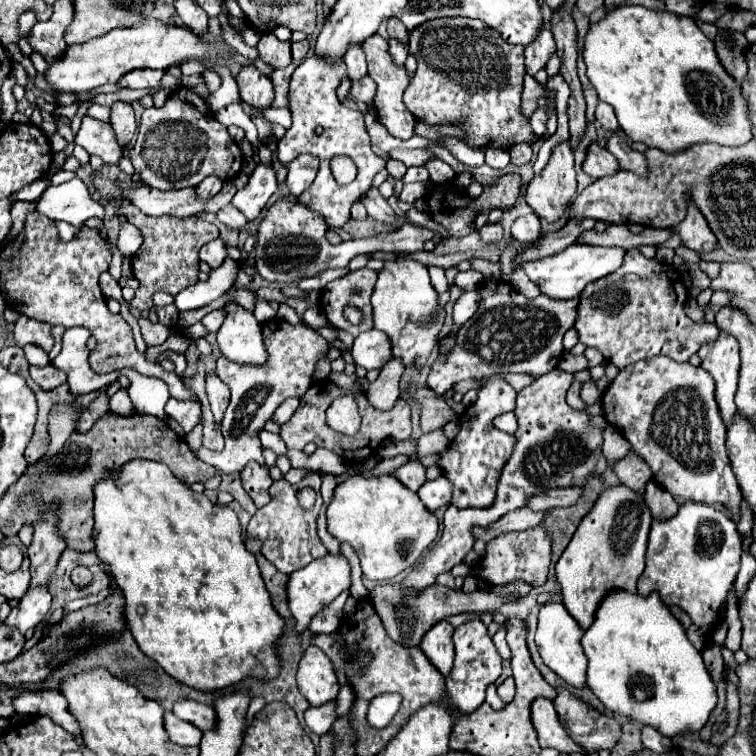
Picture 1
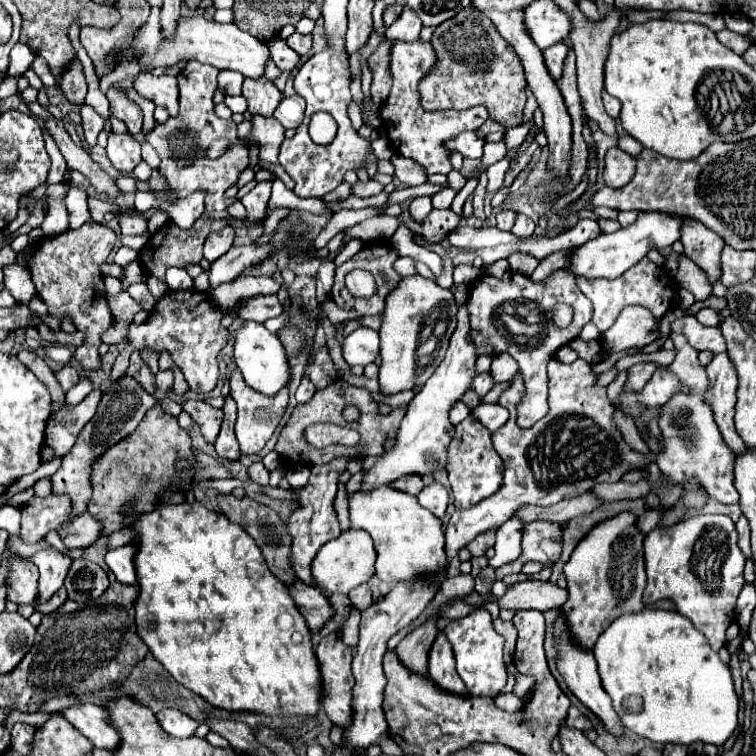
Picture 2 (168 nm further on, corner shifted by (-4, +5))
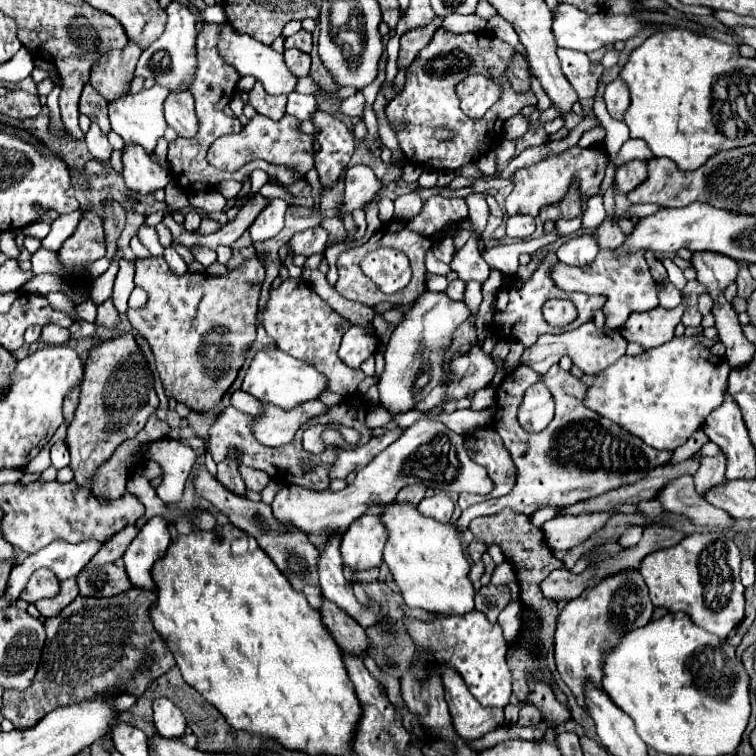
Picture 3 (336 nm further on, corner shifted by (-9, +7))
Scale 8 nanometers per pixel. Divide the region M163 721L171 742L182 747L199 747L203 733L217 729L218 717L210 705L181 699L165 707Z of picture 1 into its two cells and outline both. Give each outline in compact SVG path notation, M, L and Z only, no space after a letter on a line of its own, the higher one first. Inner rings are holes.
M181 699L175 701L170 707L175 716L190 722L202 733L217 729L216 710L210 705L196 702L196 700Z
M165 707L163 721L171 742L182 747L199 747L203 733L190 722L175 716L171 707Z

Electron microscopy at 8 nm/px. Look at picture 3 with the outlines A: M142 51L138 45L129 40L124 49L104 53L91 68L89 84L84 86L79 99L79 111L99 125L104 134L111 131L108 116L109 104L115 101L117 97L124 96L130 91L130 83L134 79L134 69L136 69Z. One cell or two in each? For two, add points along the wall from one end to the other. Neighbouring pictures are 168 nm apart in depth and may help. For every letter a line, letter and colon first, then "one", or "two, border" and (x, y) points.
A: two, border (88, 84), (99, 94), (109, 103)

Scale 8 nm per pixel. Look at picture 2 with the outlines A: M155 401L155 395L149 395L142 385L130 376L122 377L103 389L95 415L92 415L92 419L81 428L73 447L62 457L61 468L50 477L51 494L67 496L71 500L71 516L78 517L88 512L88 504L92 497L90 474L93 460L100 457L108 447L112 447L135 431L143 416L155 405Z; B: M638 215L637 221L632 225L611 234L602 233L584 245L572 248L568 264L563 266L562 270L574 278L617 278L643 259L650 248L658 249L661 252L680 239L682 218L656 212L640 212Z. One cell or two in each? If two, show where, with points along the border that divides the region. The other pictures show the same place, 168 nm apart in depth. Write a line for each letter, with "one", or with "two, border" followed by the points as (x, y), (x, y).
A: one
B: one

